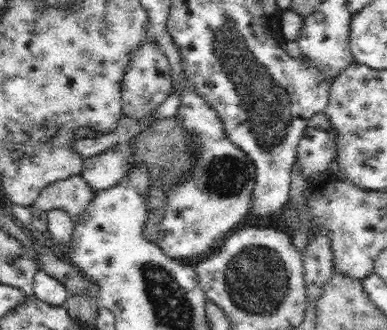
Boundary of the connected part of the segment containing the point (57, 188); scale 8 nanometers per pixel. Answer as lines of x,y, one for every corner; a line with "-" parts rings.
78,174
47,185
34,201
33,207
45,213
62,209
76,221
85,214
94,197
93,187
88,185
82,174

